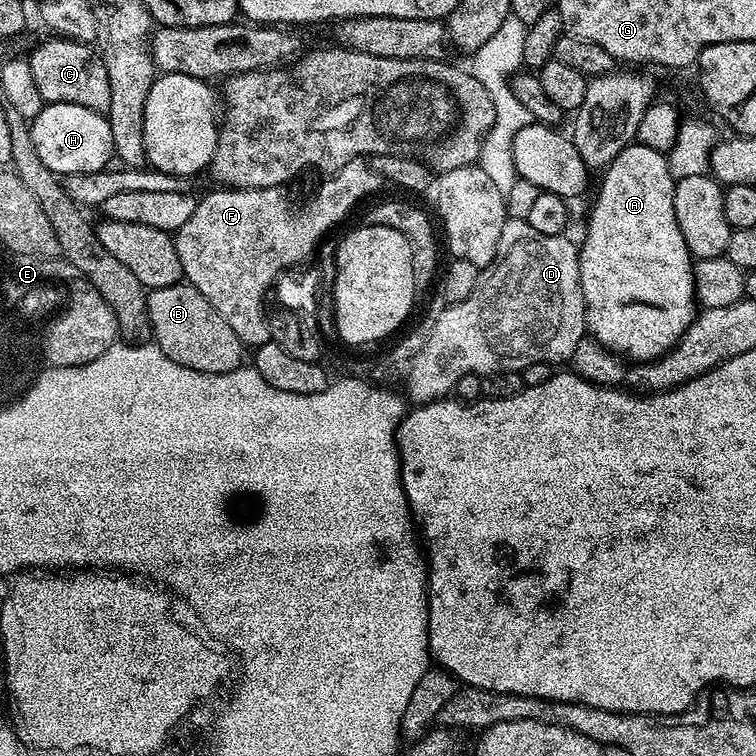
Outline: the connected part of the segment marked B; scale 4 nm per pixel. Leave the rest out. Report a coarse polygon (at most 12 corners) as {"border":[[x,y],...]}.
{"border":[[181,282],[148,292],[151,339],[195,372],[241,367],[226,318]]}

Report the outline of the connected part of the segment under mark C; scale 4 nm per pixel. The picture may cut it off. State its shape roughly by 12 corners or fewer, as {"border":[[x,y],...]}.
{"border":[[51,38],[27,57],[45,102],[110,106],[103,55]]}

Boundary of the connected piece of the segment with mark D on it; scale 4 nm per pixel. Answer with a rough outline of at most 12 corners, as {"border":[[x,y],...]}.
{"border":[[506,220],[470,294],[441,307],[409,401],[572,357],[580,254]]}

